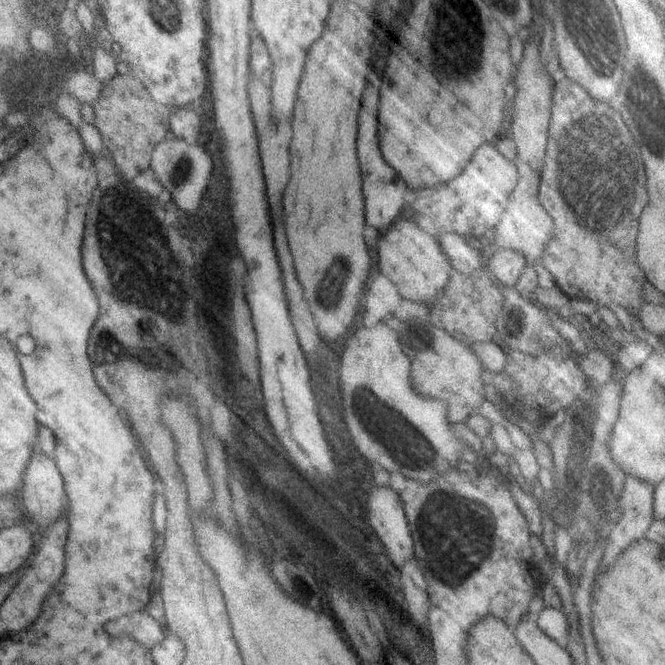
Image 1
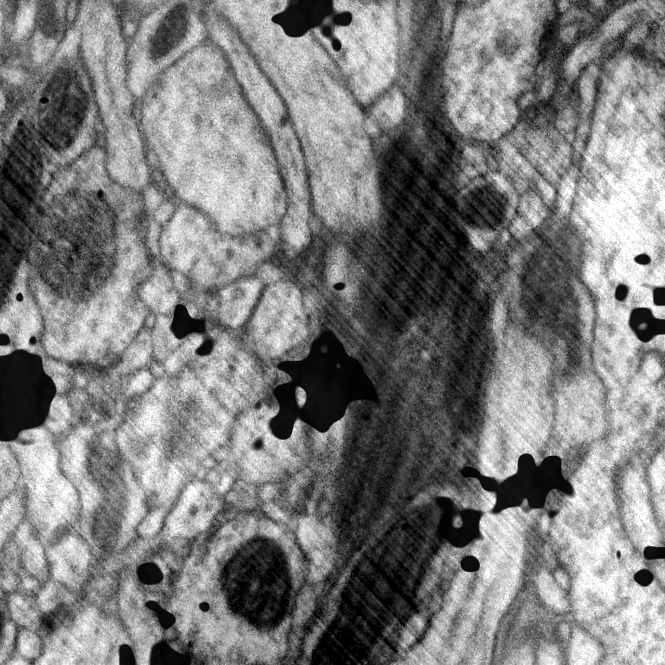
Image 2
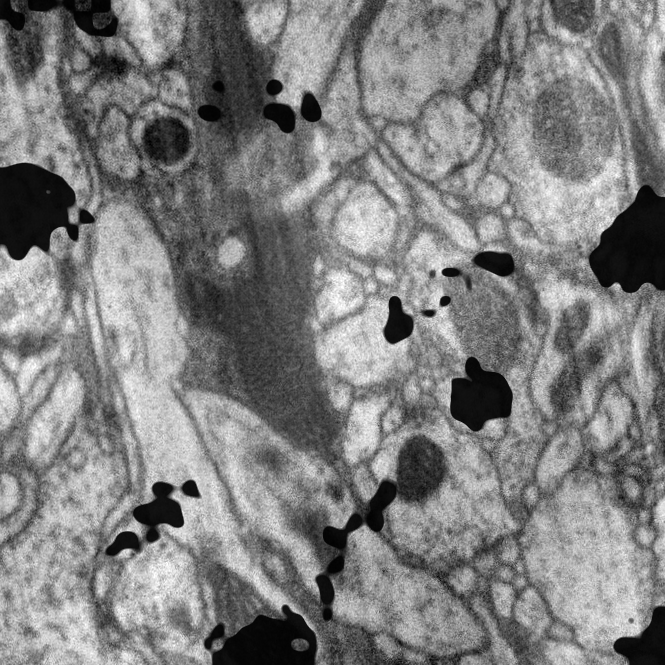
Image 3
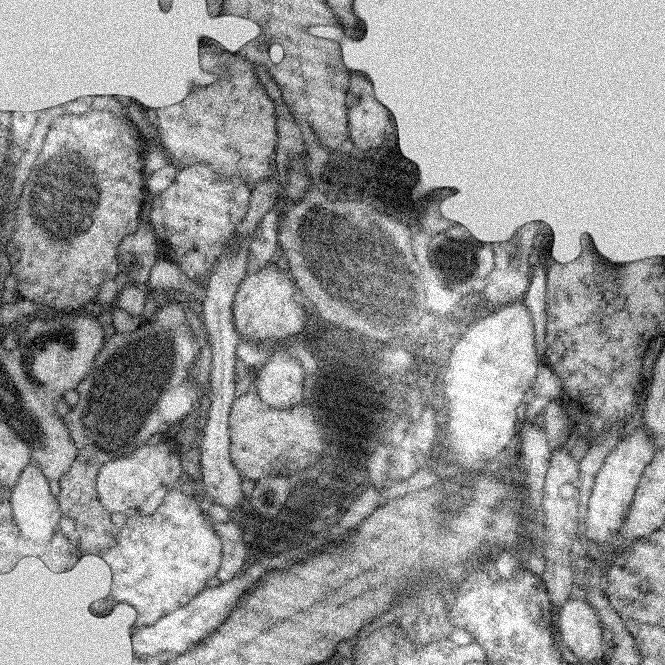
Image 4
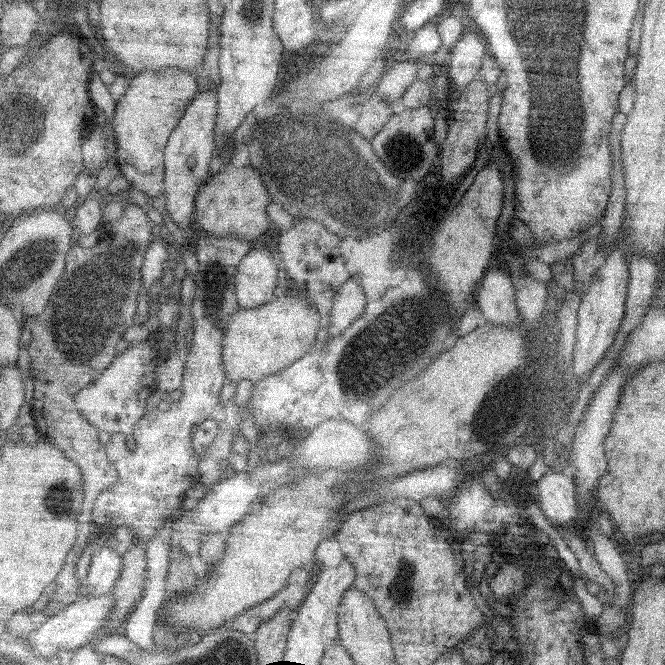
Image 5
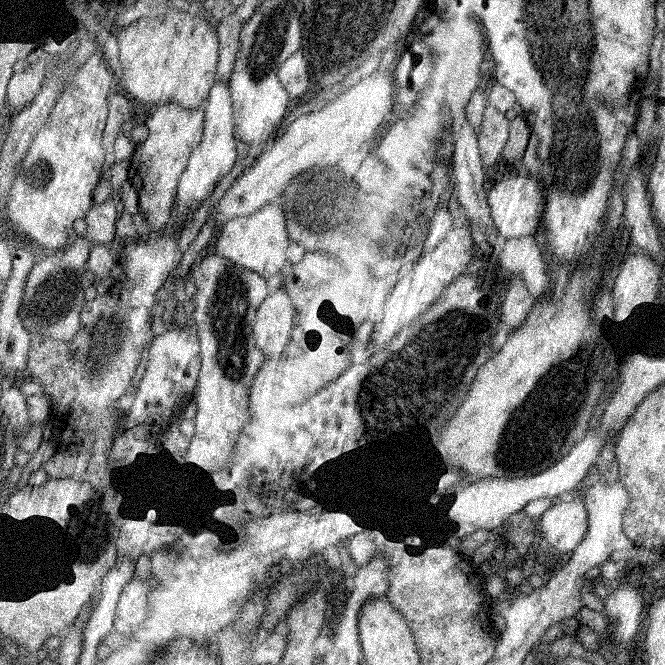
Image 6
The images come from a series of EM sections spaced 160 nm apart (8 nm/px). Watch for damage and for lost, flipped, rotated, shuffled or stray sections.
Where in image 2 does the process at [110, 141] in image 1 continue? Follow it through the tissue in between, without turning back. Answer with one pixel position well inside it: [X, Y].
[533, 154]

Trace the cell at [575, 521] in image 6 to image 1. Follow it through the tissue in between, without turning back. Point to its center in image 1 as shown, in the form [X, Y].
[5, 550]

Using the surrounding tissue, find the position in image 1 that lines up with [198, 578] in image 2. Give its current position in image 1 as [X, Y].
[511, 512]

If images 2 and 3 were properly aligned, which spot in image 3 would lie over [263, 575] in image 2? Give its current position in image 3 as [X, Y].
[415, 478]

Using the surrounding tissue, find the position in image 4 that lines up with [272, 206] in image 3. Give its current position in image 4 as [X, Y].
[349, 307]

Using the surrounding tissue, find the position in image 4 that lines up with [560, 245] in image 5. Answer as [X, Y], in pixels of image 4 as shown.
[601, 373]

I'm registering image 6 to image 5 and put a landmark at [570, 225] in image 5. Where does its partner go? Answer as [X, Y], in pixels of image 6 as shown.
[586, 251]

